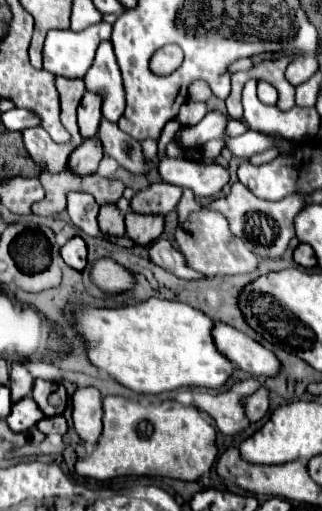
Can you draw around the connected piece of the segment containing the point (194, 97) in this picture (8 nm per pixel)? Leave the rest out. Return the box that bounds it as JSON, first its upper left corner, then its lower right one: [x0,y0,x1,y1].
[188,81,212,101]

